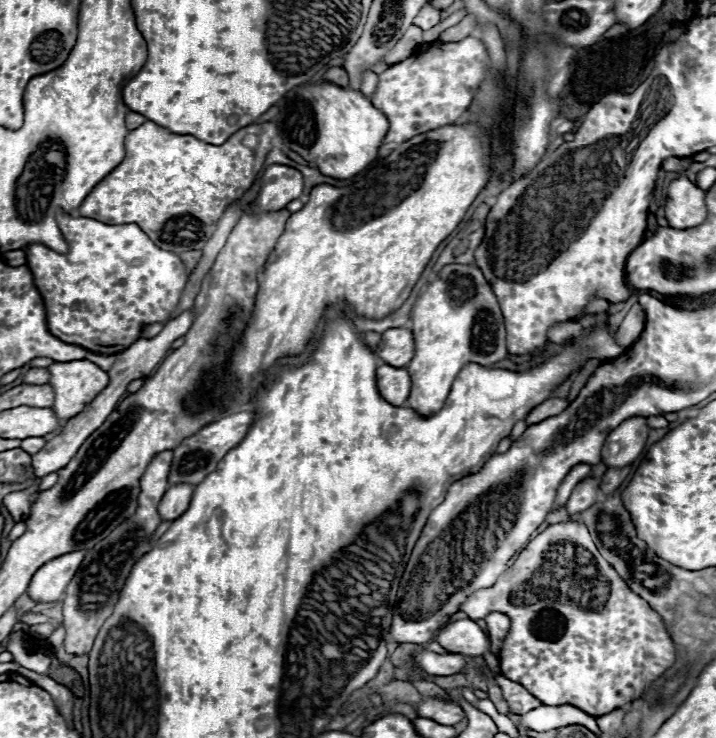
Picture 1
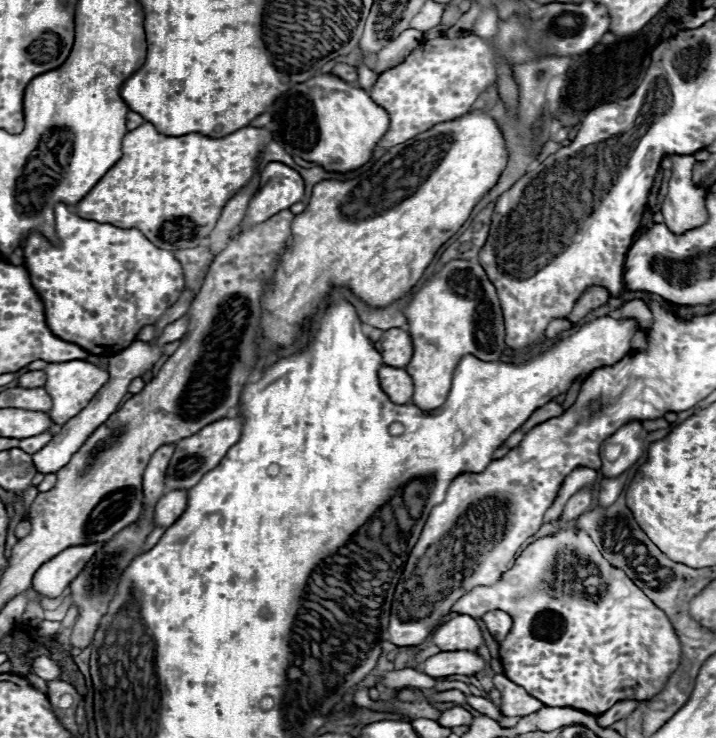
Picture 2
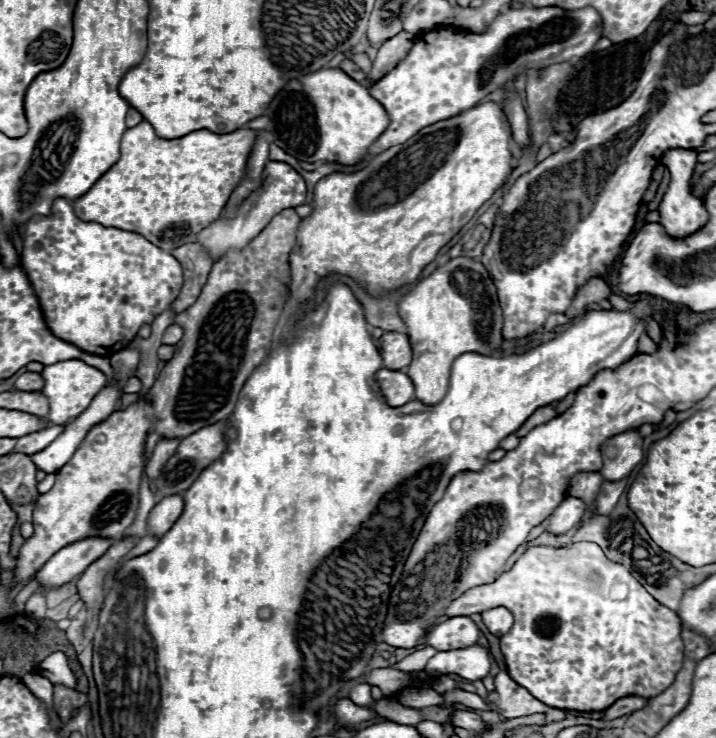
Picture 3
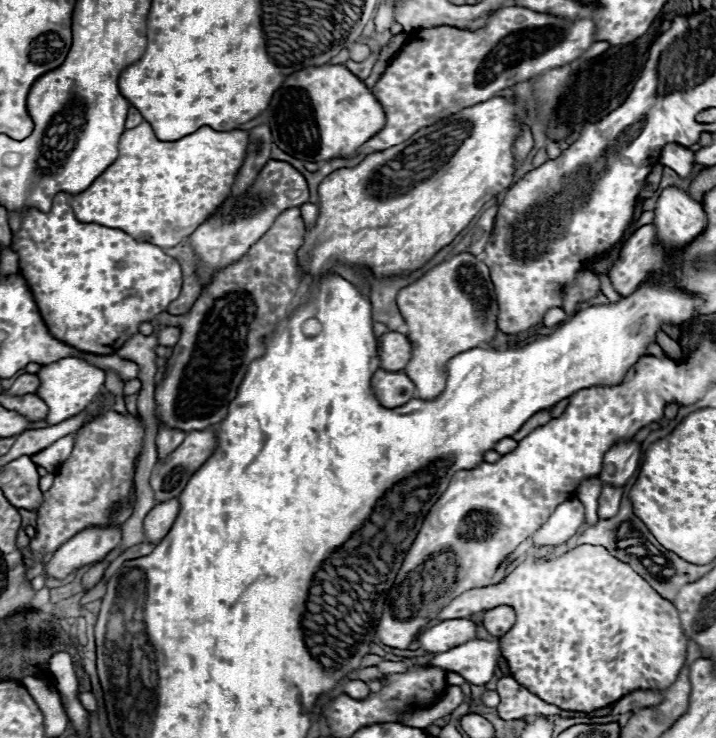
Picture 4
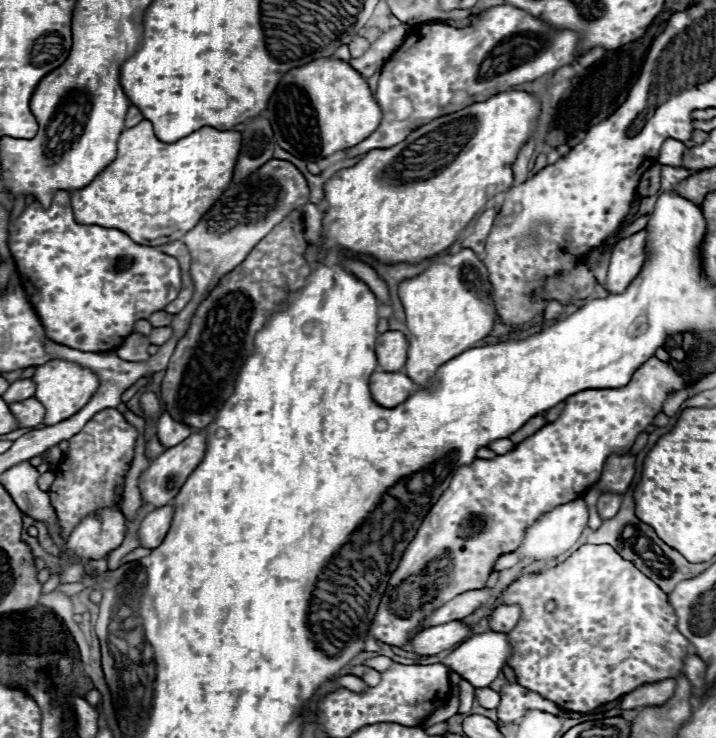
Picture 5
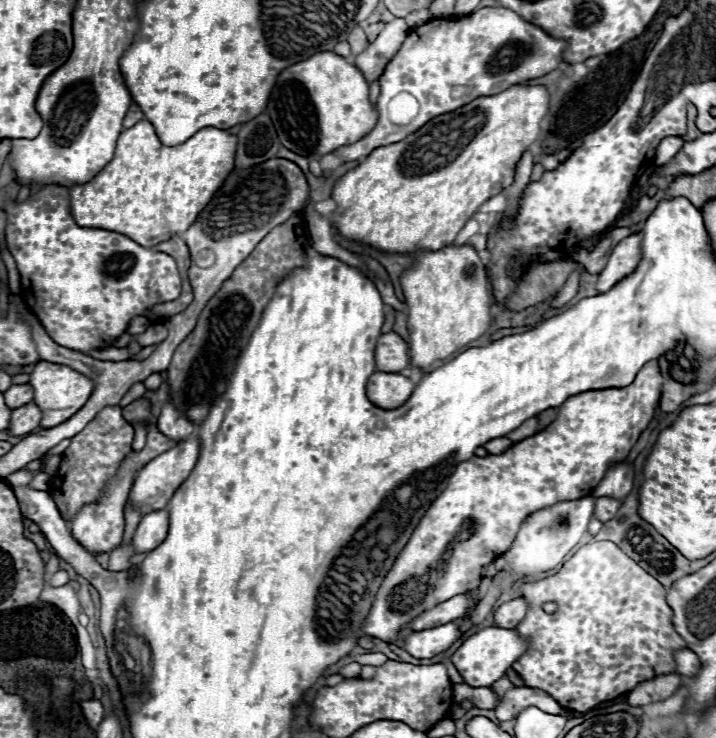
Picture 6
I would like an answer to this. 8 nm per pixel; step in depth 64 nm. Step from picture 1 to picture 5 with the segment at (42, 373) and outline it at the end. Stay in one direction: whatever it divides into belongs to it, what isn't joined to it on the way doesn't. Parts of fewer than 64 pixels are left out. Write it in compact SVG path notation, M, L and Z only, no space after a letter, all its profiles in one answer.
M24 378L24 380L16 380L10 384L10 388L2 394L2 398L6 402L22 402L26 398L32 398L36 392L34 380L32 378Z

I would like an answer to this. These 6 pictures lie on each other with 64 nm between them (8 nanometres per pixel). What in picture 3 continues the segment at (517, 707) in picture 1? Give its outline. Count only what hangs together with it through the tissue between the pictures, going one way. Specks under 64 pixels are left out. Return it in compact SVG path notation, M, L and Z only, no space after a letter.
M500 672L494 678L494 686L496 686L496 692L500 694L498 710L504 718L520 718L520 716L530 716L536 712L550 710L550 706L536 700L526 688L518 686L506 672Z

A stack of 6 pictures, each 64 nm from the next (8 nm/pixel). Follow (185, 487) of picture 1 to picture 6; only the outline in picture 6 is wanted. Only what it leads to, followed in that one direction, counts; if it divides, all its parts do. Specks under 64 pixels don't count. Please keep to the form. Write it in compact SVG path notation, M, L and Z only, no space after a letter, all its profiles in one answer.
M156 510L150 512L146 516L142 516L132 544L134 544L134 552L150 552L156 546L160 546L166 538L168 532L168 510Z

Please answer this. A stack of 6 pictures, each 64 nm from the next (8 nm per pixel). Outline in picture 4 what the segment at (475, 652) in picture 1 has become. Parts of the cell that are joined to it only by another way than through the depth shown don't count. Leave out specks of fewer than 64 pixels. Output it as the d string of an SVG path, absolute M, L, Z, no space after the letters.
M454 618L424 630L418 636L418 642L422 650L436 654L460 646L462 642L470 642L470 638L476 638L476 624L468 618Z

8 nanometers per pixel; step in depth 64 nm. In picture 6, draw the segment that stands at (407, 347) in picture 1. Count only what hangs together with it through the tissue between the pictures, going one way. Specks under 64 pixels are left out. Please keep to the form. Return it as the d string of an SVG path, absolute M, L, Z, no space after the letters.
M396 332L382 334L376 344L376 368L380 372L400 372L408 366L408 344Z

